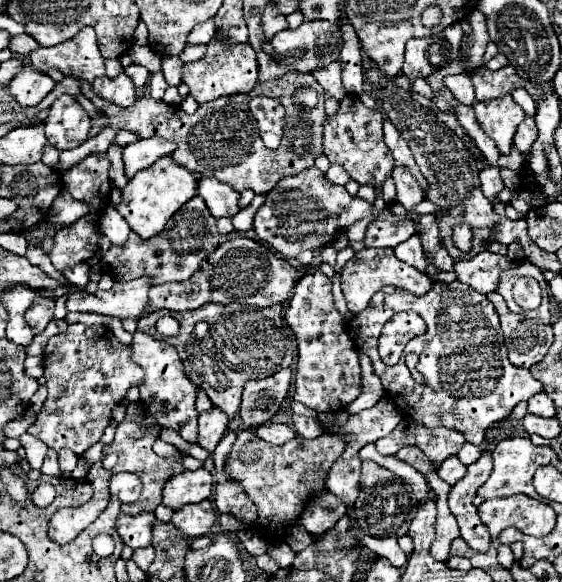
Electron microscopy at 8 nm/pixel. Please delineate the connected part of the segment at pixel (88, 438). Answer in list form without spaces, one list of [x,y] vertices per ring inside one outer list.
[[[82,323],[68,325],[64,333],[58,333],[50,337],[46,349],[44,349],[44,379],[48,387],[48,399],[38,413],[36,423],[28,429],[30,435],[38,437],[44,441],[48,447],[60,451],[60,449],[70,449],[76,455],[84,453],[88,447],[100,441],[104,429],[112,421],[112,409],[114,405],[122,403],[130,387],[142,385],[142,367],[136,365],[130,357],[130,347],[132,345],[122,345],[110,331],[100,331],[96,335],[96,325],[86,327]]]

